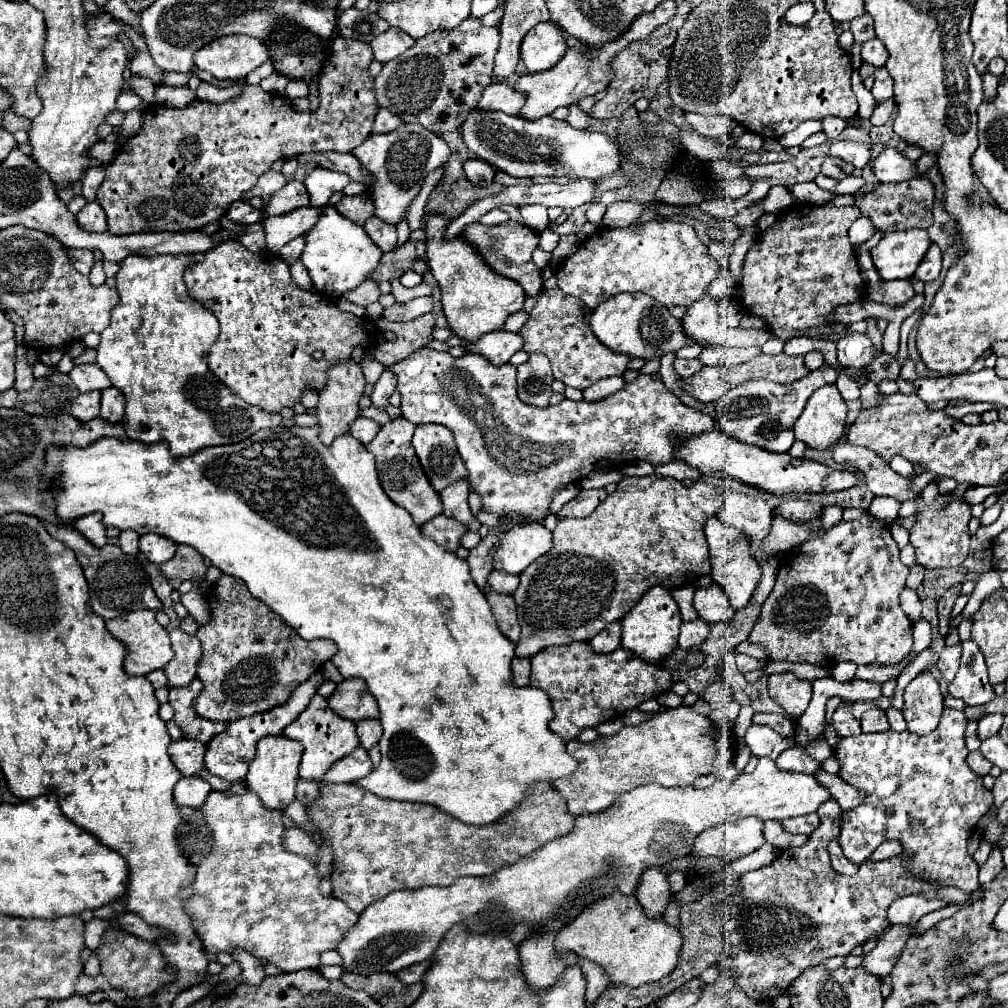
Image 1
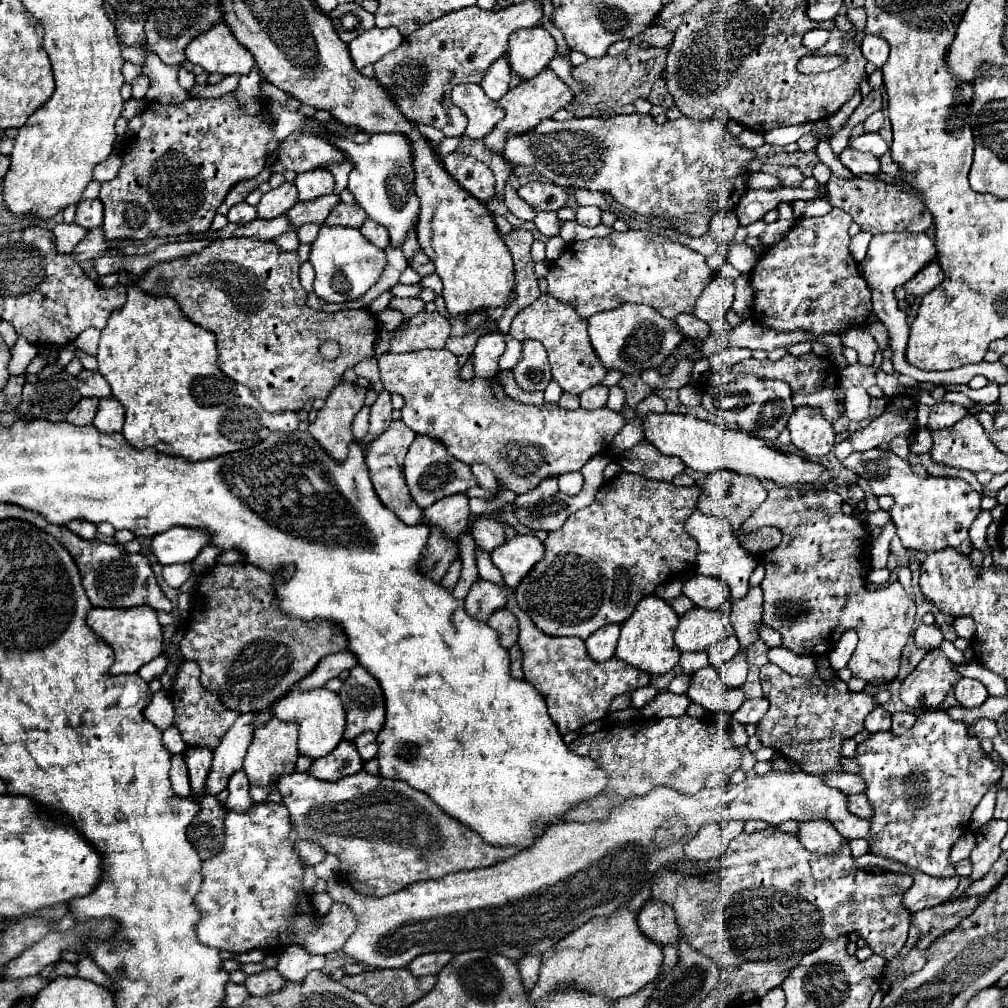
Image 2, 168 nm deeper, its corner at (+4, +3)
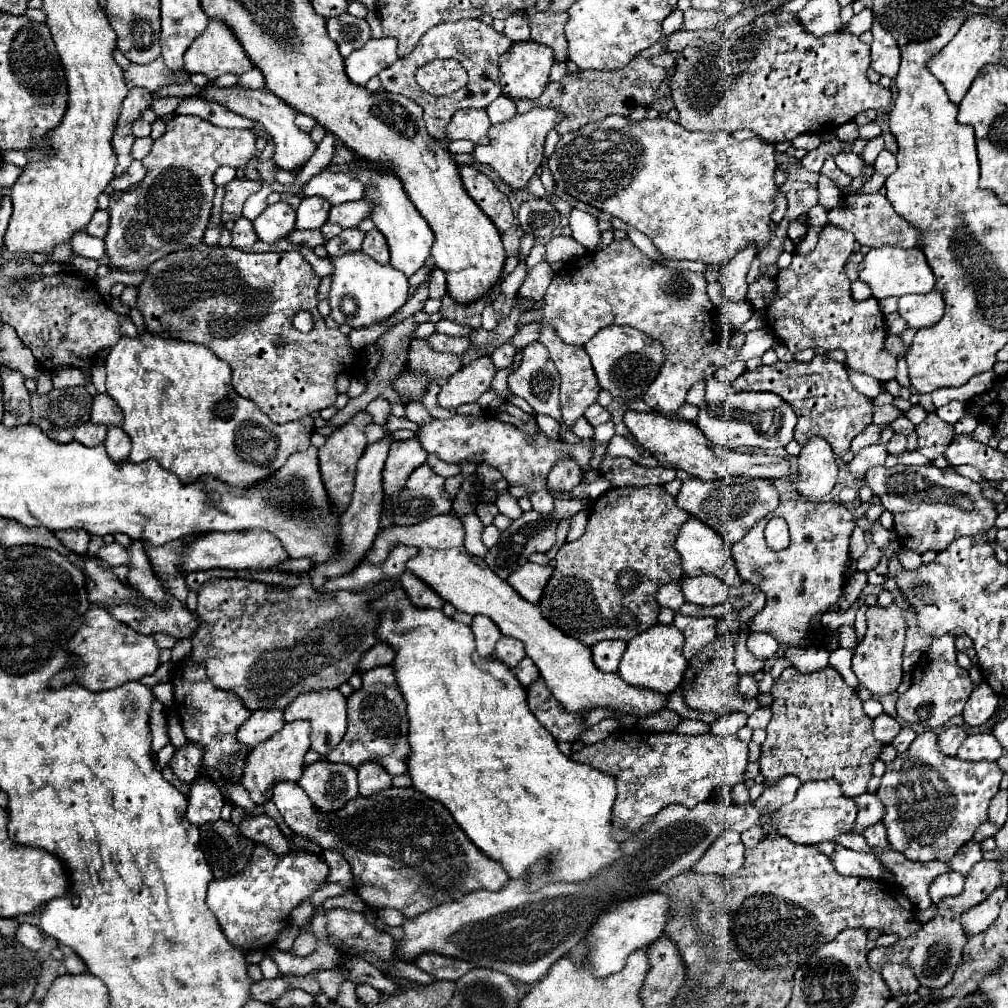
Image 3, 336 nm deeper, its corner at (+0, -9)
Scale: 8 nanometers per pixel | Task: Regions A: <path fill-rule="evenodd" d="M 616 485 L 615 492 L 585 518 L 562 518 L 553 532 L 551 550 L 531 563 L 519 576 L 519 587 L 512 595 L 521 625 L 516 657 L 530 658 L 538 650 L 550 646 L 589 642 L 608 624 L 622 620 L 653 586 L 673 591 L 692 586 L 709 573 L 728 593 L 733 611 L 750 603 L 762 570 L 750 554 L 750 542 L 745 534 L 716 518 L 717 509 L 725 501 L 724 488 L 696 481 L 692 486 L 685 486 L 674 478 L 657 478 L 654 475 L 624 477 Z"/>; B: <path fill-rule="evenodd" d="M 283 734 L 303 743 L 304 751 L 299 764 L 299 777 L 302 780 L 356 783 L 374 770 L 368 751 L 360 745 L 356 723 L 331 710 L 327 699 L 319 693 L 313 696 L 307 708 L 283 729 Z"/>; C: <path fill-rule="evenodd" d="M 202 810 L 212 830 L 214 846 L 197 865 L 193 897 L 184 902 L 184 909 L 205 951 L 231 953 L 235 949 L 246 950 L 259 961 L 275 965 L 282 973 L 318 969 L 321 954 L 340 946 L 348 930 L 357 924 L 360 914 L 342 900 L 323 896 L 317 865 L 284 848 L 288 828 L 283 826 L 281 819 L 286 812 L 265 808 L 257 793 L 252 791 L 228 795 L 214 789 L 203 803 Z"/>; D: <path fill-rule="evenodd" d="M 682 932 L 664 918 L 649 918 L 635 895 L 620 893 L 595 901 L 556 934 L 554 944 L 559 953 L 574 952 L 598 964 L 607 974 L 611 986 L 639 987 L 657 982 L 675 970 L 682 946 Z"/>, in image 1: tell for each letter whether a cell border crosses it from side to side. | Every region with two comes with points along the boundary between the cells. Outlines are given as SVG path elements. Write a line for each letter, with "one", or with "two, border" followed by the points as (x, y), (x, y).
A: two, border (715, 515), (713, 514), (709, 517), (702, 526), (702, 532), (708, 548), (710, 572)
B: two, border (359, 744), (348, 754), (337, 759), (324, 772), (324, 781)
C: one
D: one

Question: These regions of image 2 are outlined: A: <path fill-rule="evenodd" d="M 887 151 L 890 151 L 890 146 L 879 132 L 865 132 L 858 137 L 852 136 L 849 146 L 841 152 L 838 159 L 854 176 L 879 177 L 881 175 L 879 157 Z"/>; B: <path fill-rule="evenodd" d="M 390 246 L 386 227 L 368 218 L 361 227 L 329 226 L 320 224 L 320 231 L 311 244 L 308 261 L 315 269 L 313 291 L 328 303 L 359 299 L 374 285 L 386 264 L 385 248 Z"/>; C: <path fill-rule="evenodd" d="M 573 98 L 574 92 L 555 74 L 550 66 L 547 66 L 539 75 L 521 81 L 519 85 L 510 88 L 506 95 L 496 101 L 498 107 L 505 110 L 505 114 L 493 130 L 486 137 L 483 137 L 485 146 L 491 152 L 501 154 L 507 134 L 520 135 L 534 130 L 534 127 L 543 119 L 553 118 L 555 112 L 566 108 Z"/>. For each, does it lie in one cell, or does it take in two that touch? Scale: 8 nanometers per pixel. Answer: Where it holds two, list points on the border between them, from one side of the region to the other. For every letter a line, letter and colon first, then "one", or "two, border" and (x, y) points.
A: two, border (848, 147), (859, 152), (869, 152), (878, 157)
B: two, border (358, 228), (374, 245), (384, 250)
C: one

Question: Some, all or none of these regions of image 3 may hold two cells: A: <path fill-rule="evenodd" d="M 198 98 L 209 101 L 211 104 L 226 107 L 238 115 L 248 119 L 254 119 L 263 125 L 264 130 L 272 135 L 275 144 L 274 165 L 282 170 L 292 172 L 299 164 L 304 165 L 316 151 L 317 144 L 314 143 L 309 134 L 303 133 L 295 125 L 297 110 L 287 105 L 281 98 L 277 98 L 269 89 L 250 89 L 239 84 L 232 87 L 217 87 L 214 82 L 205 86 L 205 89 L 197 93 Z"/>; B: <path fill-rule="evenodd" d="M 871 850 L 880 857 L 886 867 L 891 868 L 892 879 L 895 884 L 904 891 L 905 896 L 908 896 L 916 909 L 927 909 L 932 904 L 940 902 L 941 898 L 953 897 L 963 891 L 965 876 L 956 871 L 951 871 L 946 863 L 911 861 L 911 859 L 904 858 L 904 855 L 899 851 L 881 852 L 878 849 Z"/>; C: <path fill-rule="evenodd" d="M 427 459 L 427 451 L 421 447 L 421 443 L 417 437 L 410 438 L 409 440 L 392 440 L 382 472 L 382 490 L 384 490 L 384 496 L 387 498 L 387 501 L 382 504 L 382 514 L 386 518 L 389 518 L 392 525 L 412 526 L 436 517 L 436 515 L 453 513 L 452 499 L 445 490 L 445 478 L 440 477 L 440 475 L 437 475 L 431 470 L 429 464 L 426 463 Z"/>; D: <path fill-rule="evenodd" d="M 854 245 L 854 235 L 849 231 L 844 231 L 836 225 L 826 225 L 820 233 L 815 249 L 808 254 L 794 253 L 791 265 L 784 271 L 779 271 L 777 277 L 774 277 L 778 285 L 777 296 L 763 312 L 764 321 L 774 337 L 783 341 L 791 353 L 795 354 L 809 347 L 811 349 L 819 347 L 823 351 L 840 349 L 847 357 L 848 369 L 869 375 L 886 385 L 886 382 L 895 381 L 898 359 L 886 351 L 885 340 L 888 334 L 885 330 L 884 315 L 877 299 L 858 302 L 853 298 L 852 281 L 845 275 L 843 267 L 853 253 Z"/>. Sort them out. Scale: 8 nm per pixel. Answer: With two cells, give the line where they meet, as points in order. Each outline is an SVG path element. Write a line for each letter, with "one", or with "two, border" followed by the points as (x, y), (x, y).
A: one
B: two, border (949, 870), (939, 874), (929, 884), (928, 892), (932, 903)
C: two, border (425, 463), (420, 464), (408, 476), (403, 487), (395, 496), (387, 499)
D: one

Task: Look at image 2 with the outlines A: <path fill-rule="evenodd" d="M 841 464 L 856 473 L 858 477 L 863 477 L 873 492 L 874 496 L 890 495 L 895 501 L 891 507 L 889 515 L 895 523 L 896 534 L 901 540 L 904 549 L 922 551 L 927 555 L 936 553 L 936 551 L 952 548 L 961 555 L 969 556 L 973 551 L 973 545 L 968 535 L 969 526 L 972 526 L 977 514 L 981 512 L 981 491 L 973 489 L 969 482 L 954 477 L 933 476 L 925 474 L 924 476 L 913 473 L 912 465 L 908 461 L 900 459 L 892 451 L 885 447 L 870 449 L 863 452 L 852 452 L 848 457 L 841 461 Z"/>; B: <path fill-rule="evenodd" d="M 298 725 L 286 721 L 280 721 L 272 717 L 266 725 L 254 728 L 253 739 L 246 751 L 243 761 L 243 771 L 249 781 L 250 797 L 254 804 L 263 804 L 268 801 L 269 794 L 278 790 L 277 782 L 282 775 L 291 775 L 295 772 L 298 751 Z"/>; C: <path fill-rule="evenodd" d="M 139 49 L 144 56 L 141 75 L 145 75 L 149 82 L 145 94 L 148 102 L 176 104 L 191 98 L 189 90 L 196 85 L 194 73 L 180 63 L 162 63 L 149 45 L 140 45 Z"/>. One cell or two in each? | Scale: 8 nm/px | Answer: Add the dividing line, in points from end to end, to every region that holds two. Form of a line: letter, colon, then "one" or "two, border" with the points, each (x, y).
A: one
B: one
C: two, border (181, 65), (177, 74), (177, 82), (188, 91)

